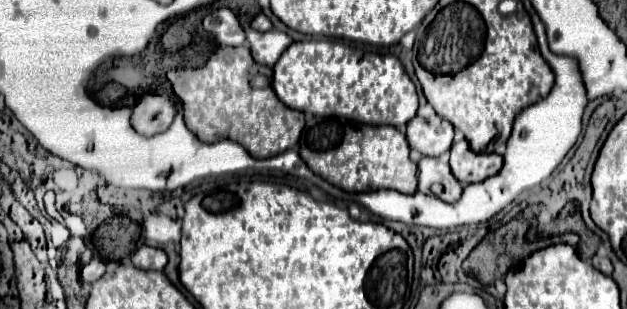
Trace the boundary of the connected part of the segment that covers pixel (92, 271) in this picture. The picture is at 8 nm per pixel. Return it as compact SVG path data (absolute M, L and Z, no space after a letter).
M93 258L87 265L84 265L80 271L82 281L92 283L96 279L100 279L106 271L106 264L103 260Z

